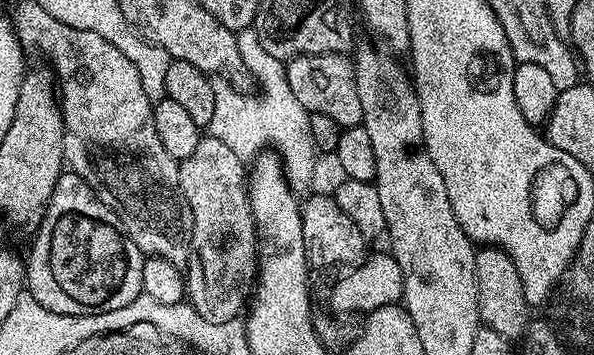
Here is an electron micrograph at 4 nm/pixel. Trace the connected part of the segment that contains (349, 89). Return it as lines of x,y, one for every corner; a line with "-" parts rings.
320,53
319,55
301,55
286,63
288,86
300,105
311,115
324,113
332,117
341,127
357,127
362,122
360,96
356,93
354,64
345,55

